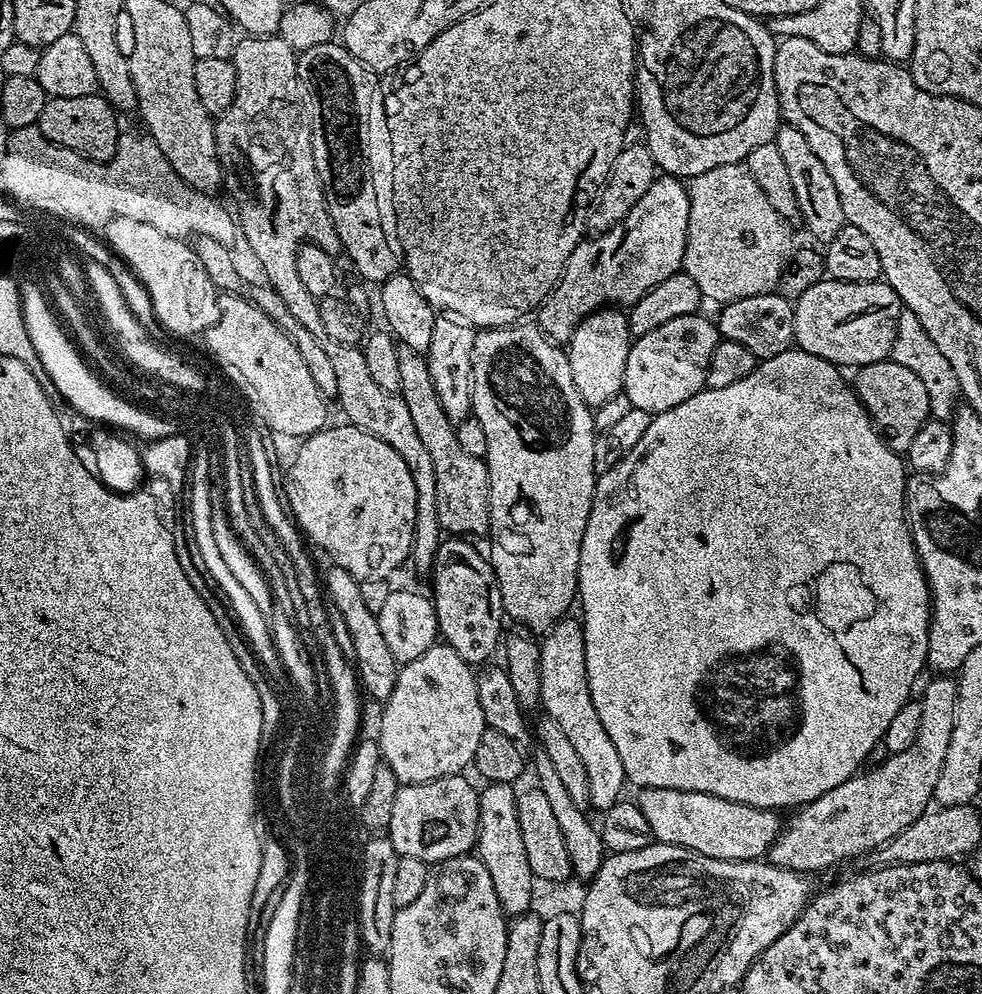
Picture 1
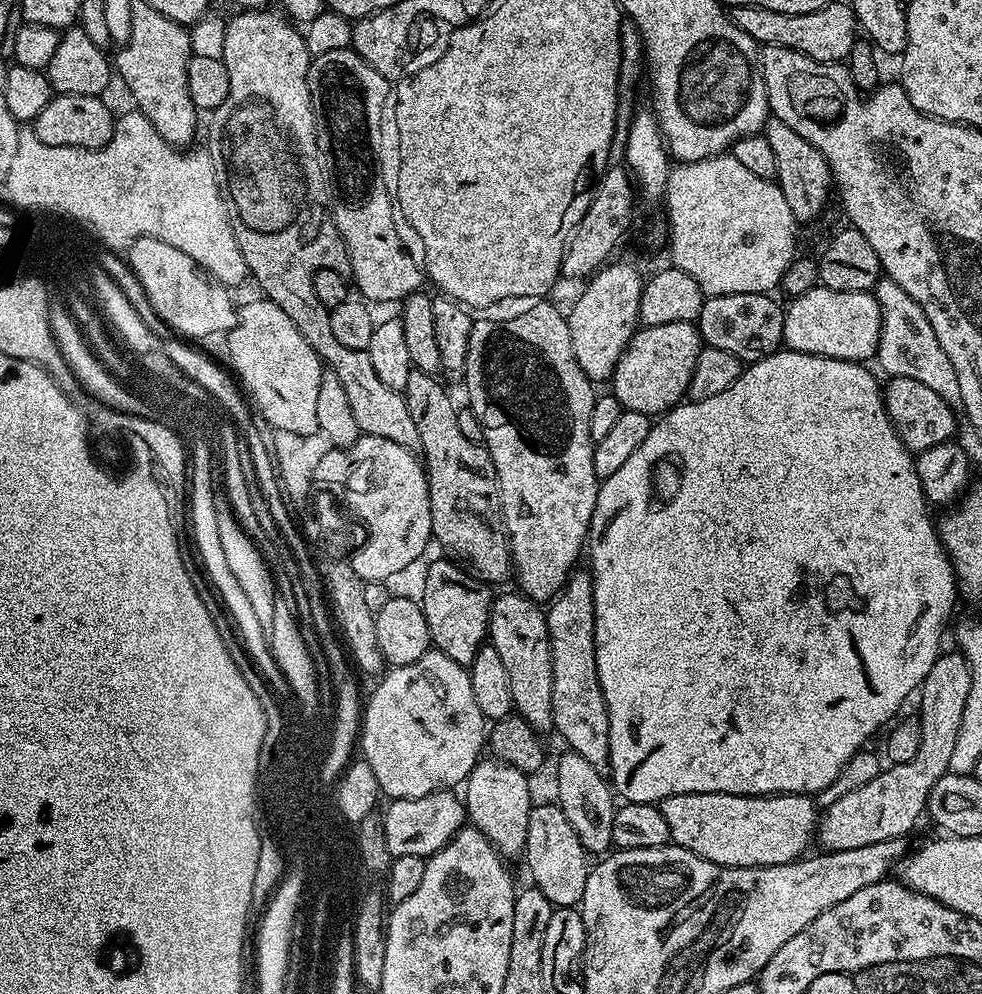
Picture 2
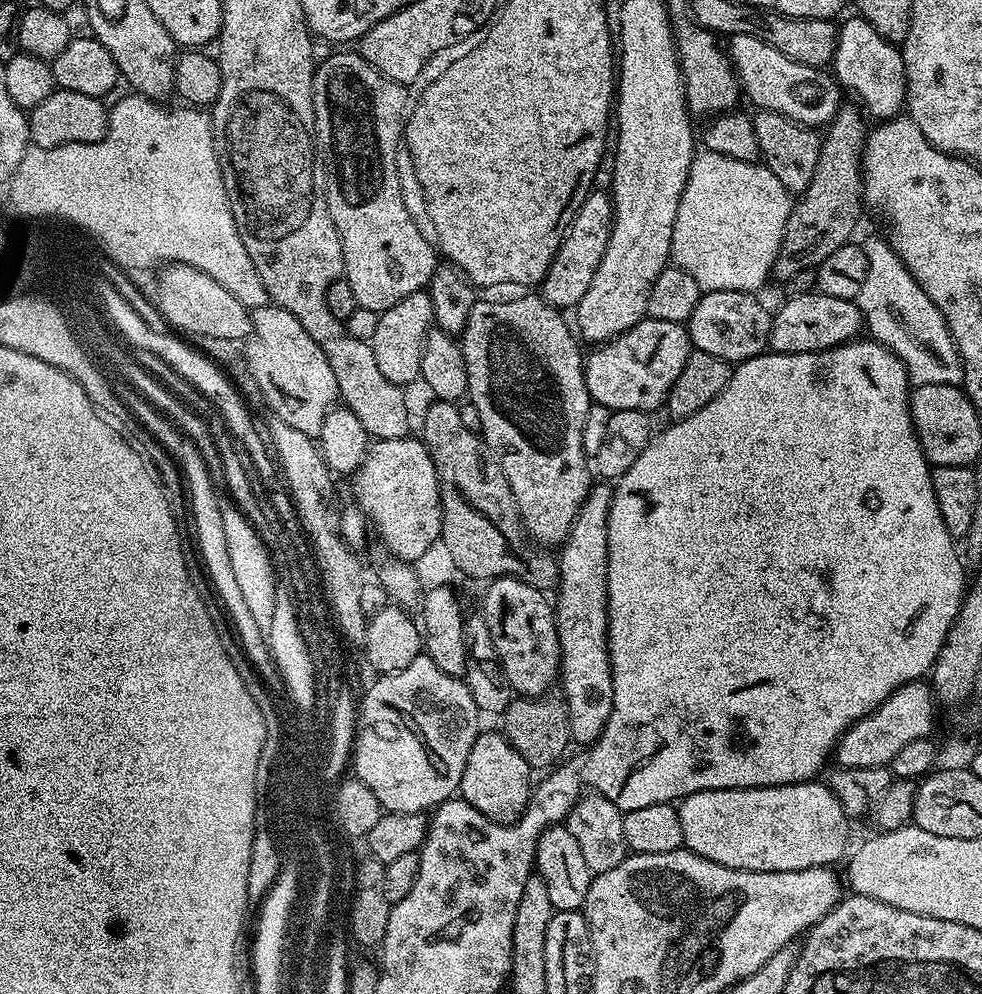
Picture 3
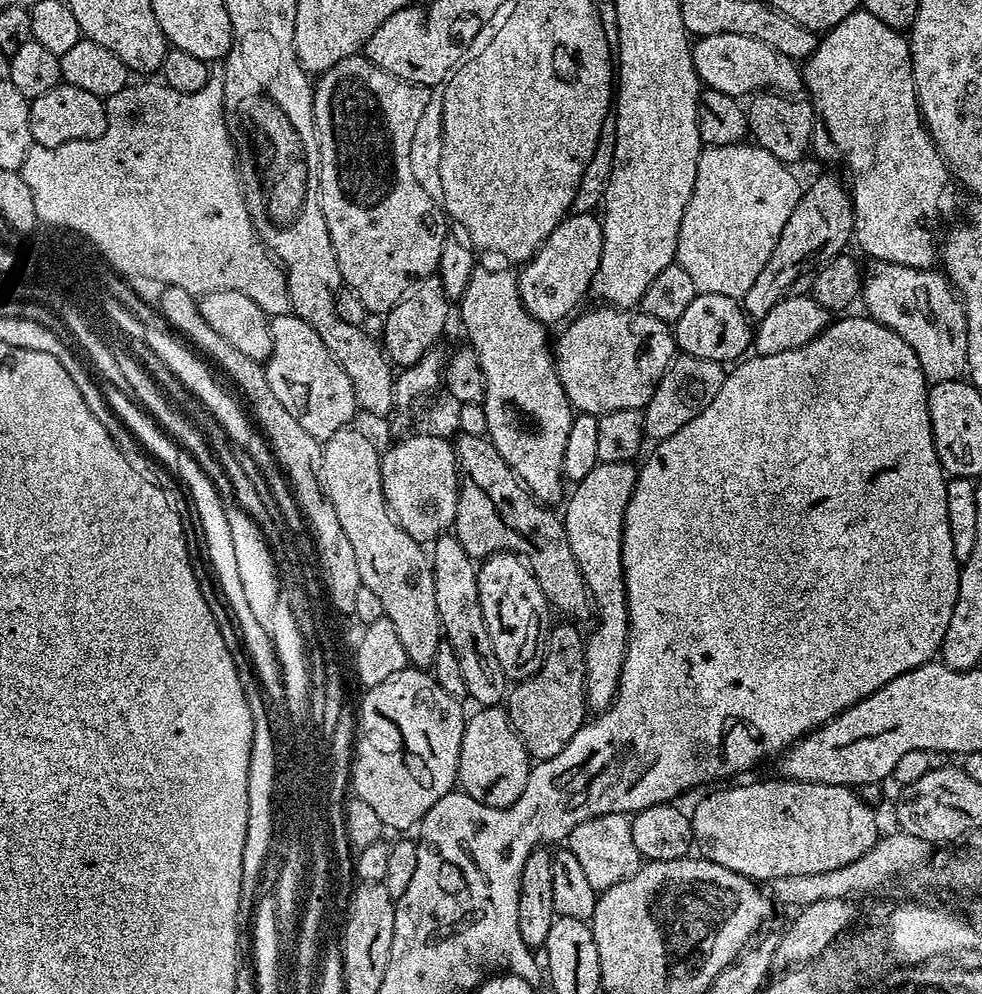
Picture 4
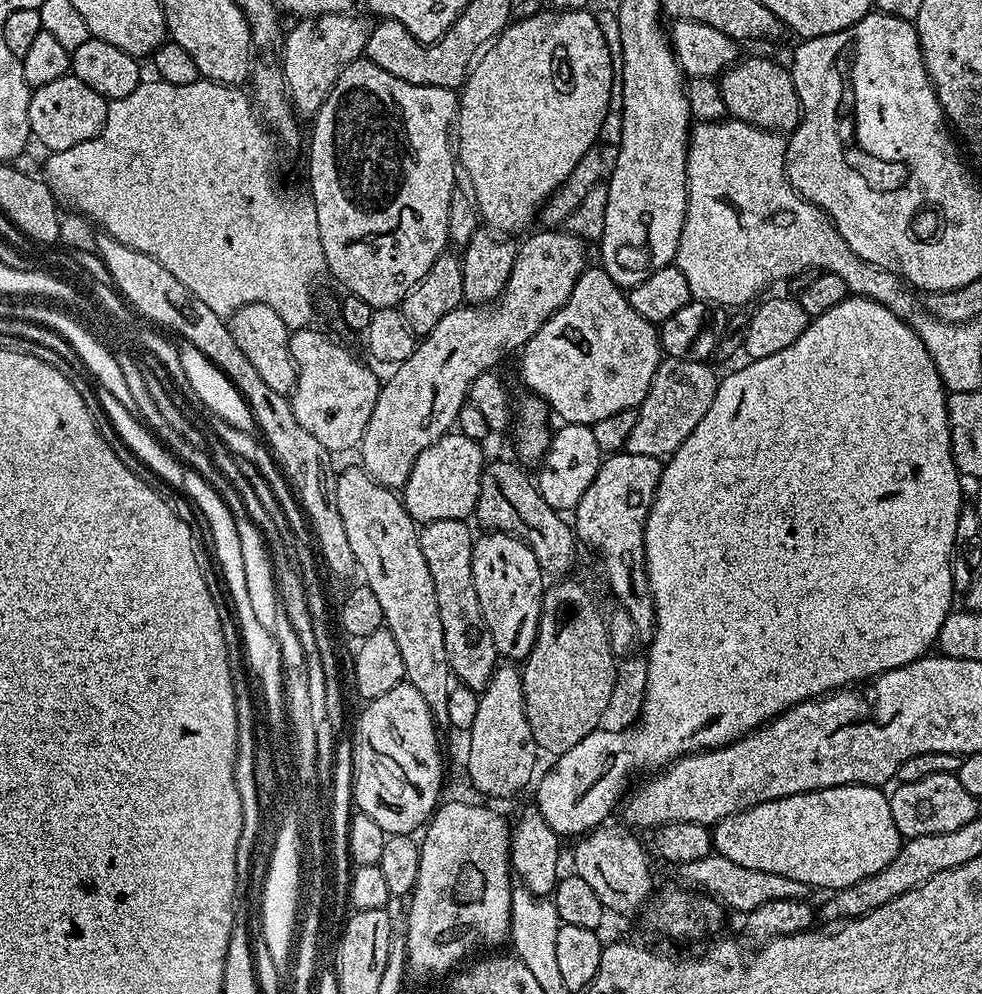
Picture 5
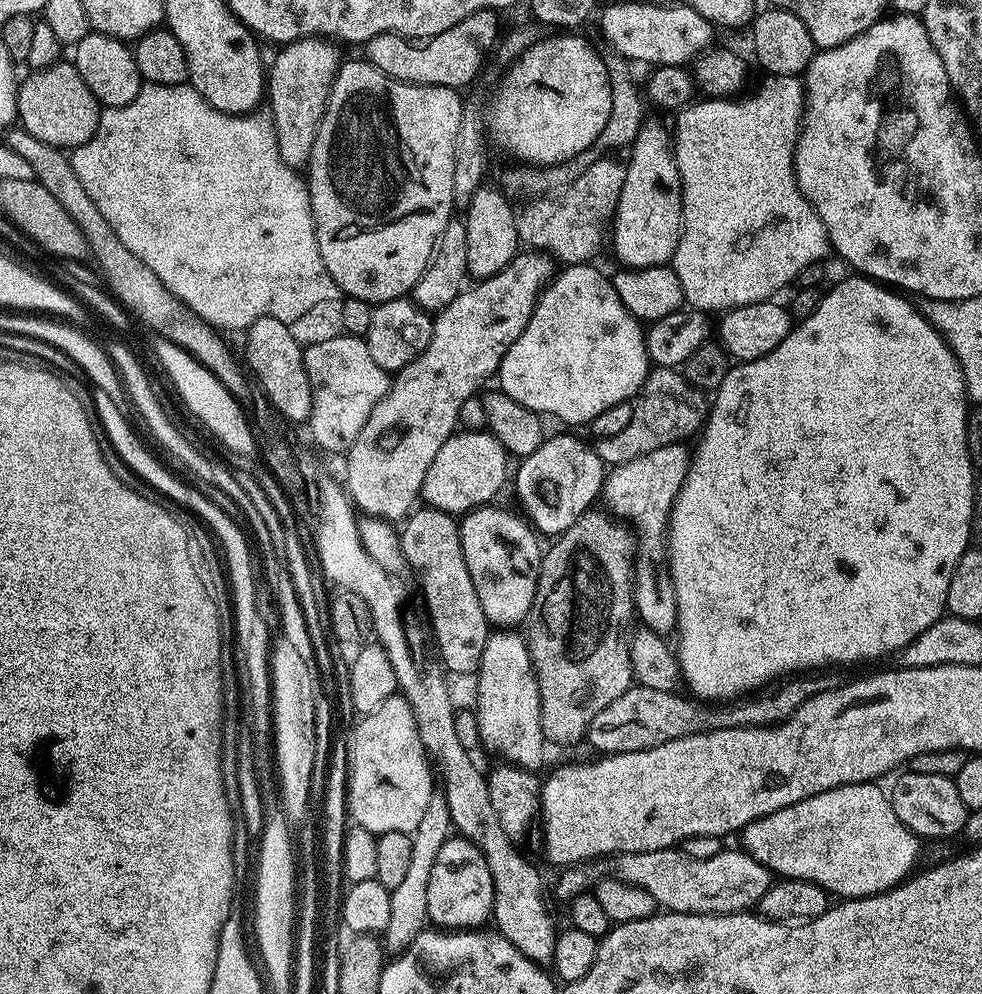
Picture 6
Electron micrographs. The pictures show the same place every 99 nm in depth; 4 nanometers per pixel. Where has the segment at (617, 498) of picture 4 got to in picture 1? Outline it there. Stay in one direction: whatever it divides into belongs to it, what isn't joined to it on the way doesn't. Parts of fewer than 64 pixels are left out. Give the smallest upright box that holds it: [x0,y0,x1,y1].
[540,618,626,810]

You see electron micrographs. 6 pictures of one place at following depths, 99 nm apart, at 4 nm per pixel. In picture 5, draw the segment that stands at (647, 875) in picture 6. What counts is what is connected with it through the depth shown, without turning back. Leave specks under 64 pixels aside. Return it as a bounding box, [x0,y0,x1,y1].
[678,854,810,914]

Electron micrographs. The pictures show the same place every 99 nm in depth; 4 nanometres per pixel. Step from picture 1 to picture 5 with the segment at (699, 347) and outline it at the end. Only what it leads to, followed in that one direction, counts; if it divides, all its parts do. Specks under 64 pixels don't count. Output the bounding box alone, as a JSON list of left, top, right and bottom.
[519,267,662,424]

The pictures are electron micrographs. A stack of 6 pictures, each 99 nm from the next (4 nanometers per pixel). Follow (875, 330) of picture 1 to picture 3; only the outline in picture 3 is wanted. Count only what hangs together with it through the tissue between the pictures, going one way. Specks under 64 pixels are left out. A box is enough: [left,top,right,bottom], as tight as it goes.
[768,290,865,352]

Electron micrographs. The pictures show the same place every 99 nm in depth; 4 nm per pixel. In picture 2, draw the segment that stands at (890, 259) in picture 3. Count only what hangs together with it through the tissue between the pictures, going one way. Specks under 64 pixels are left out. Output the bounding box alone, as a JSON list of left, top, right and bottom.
[874,277,961,408]

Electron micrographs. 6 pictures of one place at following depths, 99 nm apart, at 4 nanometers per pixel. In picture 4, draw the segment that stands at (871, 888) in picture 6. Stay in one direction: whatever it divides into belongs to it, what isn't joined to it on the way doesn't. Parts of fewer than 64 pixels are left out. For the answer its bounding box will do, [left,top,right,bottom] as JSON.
[690,780,878,882]

